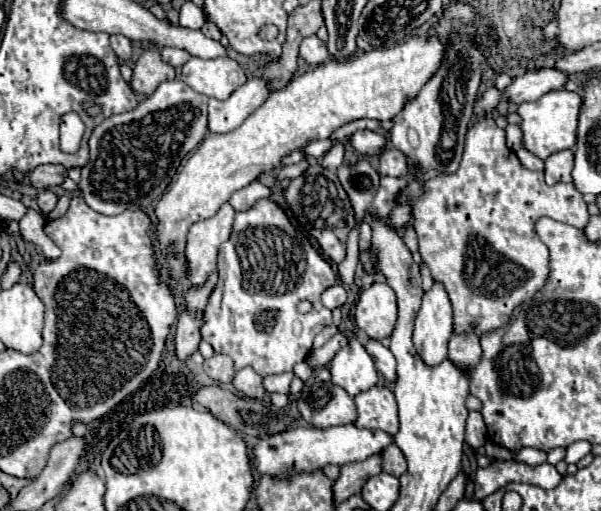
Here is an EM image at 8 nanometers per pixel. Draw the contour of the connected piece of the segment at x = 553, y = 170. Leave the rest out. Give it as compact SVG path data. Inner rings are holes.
M561 150L551 154L551 158L545 160L545 182L549 186L559 182L571 182L571 168L573 168L571 150Z

